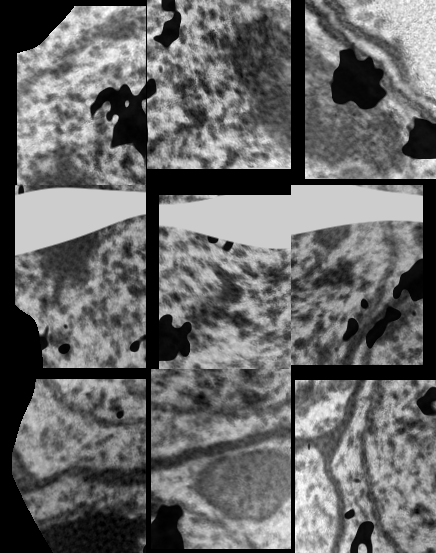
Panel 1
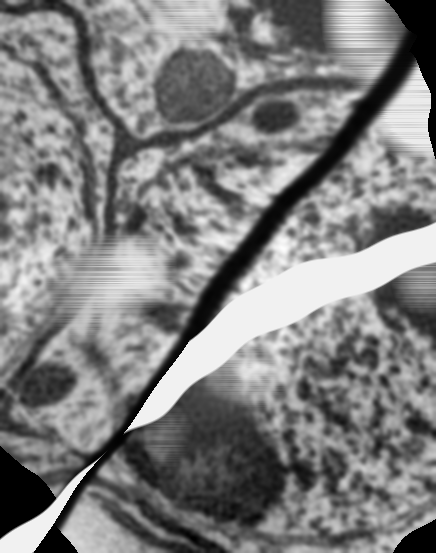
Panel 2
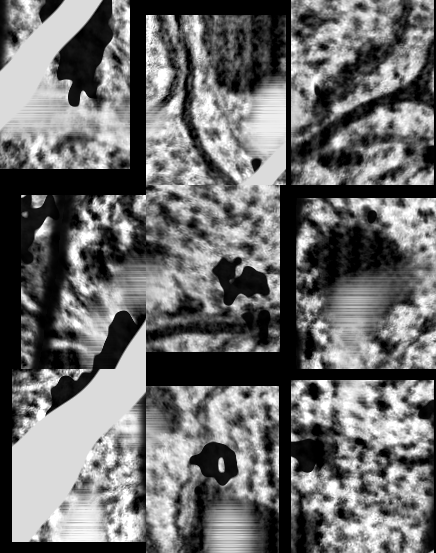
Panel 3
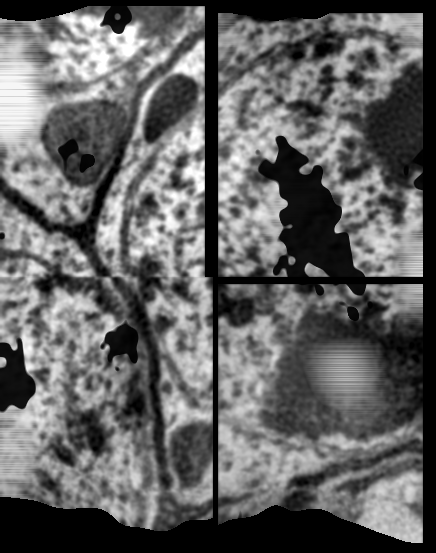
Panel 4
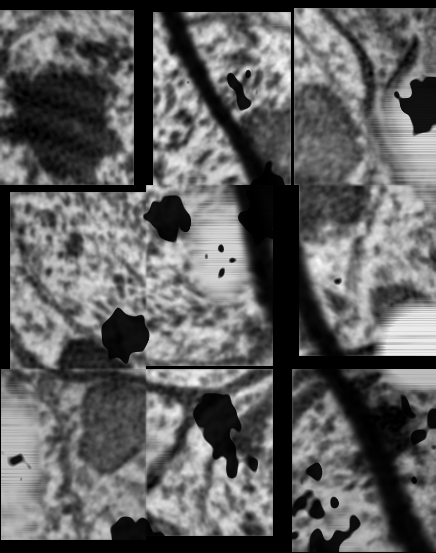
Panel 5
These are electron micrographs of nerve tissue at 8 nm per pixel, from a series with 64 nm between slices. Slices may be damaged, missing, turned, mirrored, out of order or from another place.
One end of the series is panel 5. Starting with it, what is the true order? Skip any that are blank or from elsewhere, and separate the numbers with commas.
5, 4, 3, 2, 1

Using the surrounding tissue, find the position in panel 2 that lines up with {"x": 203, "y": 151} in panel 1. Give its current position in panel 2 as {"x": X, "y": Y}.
{"x": 293, "y": 363}

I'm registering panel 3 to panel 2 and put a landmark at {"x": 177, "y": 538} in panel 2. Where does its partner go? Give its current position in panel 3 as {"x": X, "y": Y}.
{"x": 179, "y": 50}

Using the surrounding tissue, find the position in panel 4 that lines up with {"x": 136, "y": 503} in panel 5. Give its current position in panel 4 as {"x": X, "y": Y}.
{"x": 0, "y": 152}

